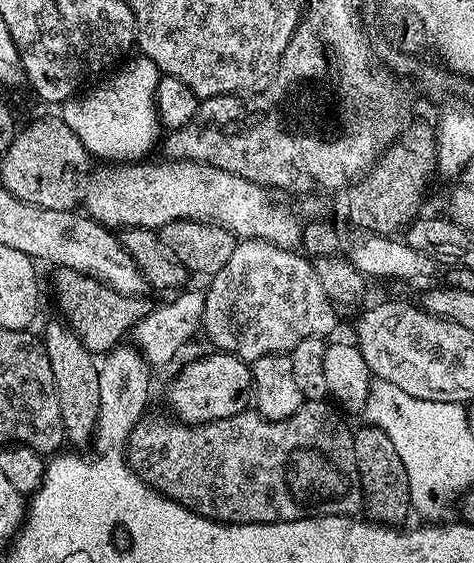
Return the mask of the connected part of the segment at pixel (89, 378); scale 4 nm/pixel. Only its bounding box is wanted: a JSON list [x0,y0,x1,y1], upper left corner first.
[44,320,100,445]

